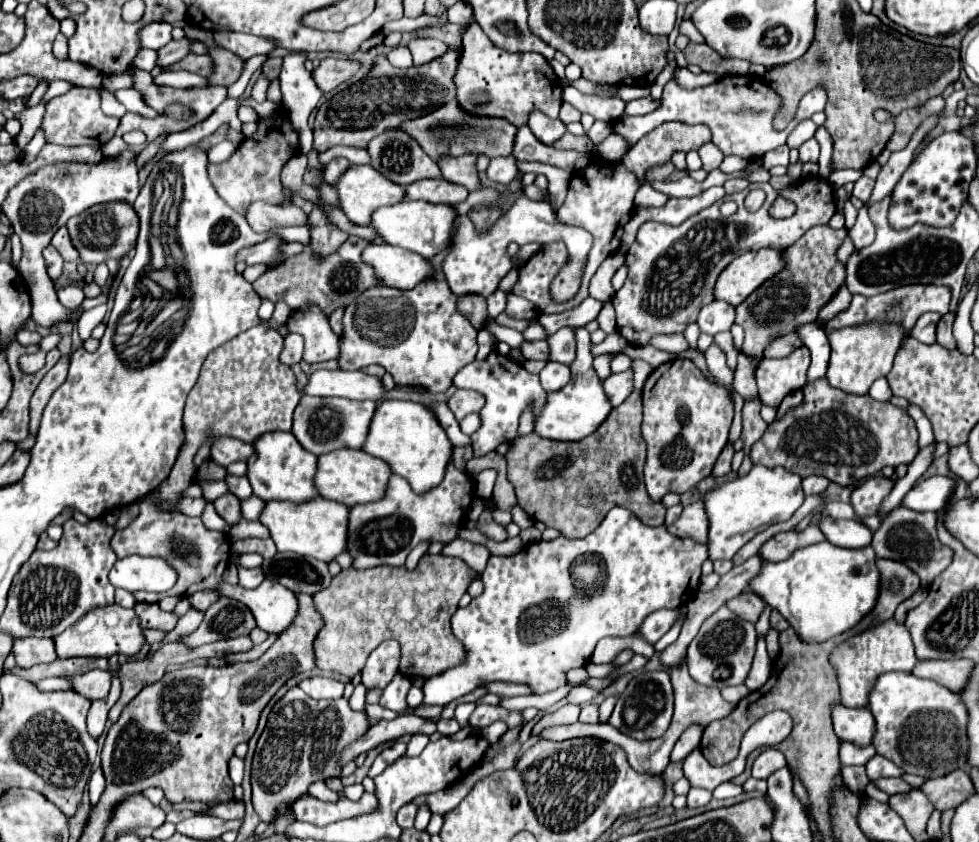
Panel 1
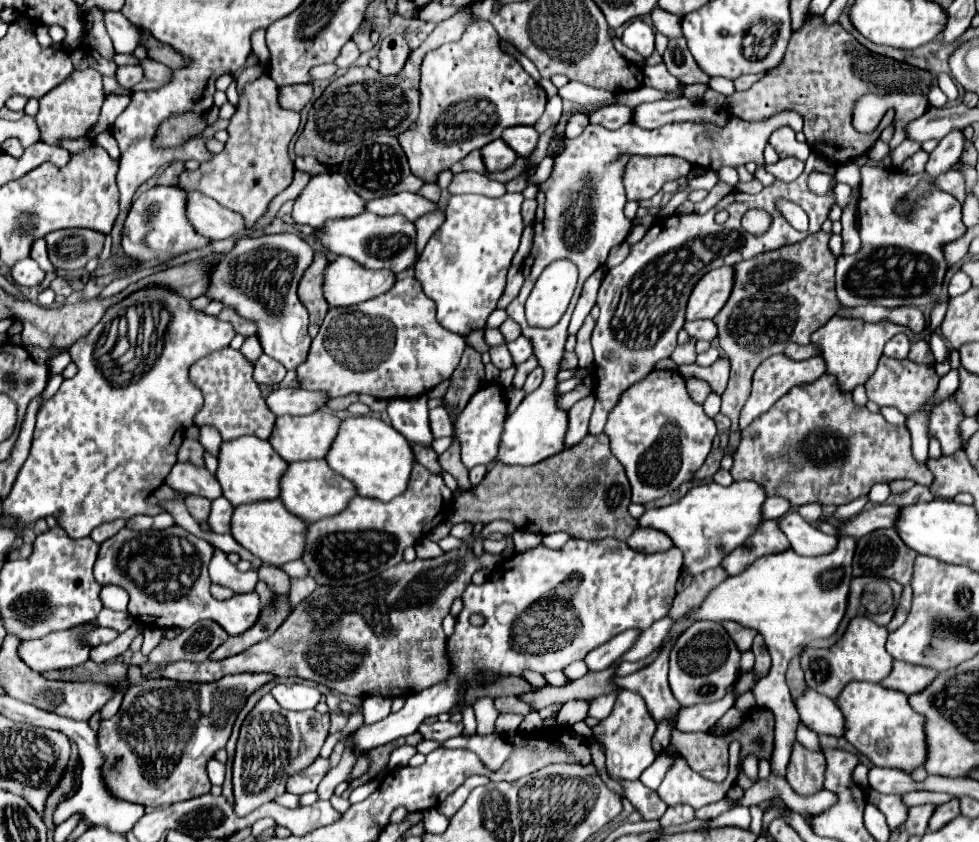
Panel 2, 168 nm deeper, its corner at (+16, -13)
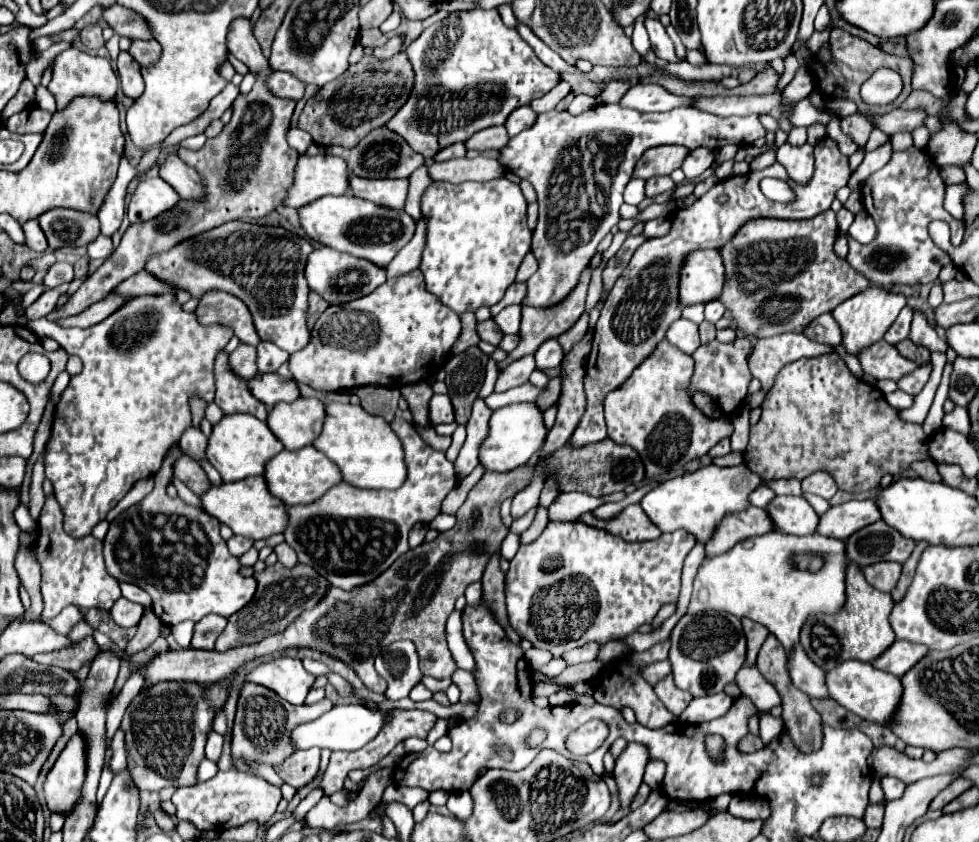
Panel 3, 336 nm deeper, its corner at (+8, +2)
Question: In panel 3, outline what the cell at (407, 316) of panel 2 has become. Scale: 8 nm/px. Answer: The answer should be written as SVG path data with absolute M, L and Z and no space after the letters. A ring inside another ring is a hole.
M420 269L404 273L400 277L386 279L370 295L344 305L330 305L312 329L310 343L290 355L290 371L298 383L306 383L320 391L340 391L360 385L384 385L402 387L408 383L420 383L432 377L450 357L452 345L460 337L460 317L446 305L440 305L438 297L432 297L424 289L424 275Z

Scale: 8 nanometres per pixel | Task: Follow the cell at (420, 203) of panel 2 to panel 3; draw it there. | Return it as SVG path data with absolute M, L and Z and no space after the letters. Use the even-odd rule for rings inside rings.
M350 175L350 191L360 199L390 209L404 209L408 197L408 179L362 179Z

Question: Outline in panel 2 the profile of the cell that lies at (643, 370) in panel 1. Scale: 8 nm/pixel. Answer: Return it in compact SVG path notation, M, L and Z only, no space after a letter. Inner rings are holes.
M810 152L810 156L808 156L808 160L806 160L806 168L804 168L804 172L794 180L794 182L790 182L790 184L786 184L786 182L780 182L780 180L776 180L772 186L766 186L760 194L754 194L754 196L750 196L750 194L744 194L744 192L732 192L732 194L728 194L726 198L722 198L710 212L706 212L706 214L672 214L672 216L668 216L668 218L664 218L664 220L658 220L650 230L648 230L648 234L644 236L644 240L640 240L638 244L634 244L632 246L632 252L630 252L630 256L620 264L620 266L616 266L616 268L612 268L612 270L608 270L606 272L606 276L604 276L604 280L602 280L602 286L600 286L600 292L598 292L598 308L600 308L600 318L598 318L598 324L596 324L596 328L594 328L594 332L592 332L592 350L594 350L594 364L596 364L596 372L594 372L594 378L596 378L596 386L594 386L594 396L596 396L596 404L594 404L594 410L592 410L592 416L590 416L590 426L588 426L588 432L590 434L600 434L602 430L604 430L604 424L606 424L606 416L608 416L608 412L618 404L618 400L620 400L620 396L634 384L634 382L638 382L638 380L642 380L642 378L646 378L652 370L654 370L654 366L656 366L656 362L658 360L662 360L662 358L668 358L670 354L672 354L672 348L676 348L676 334L678 334L678 330L684 326L684 308L686 308L686 302L688 302L688 296L690 296L690 292L692 292L692 288L694 288L694 284L696 284L696 280L700 280L700 276L704 276L704 272L708 272L708 270L712 270L712 268L720 268L720 266L726 266L728 262L732 262L732 260L728 260L728 258L732 258L734 254L732 252L736 252L736 262L740 262L740 260L746 260L746 258L752 258L752 256L758 256L760 252L770 252L770 250L774 250L774 248L780 248L780 246L788 246L788 244L794 244L794 242L800 242L802 238L806 238L808 234L814 234L814 232L818 232L820 228L822 228L822 224L824 224L824 220L828 218L828 212L830 212L830 208L836 204L836 198L834 198L834 186L830 186L830 190L824 194L824 196L818 196L818 194L814 194L814 192L810 192L810 188L808 188L808 176L810 176L810 172L824 172L824 174L830 174L832 178L834 178L834 174L836 174L836 166L828 160L828 158L824 158L824 156L820 156L820 154L816 154L816 152ZM778 196L784 196L784 198L788 198L788 200L792 200L794 204L798 204L806 214L808 214L808 218L810 218L810 226L808 226L808 232L798 232L798 230L794 230L778 212L776 212L776 208L774 208L774 204L776 204L776 198ZM720 208L724 208L724 210L728 210L730 212L730 218L720 226L720 224L716 224L714 222L714 214L720 210ZM752 208L760 208L760 210L766 210L770 216L772 216L772 224L770 224L770 228L764 232L764 234L760 234L760 236L756 236L756 234L750 234L750 232L746 232L742 226L740 226L740 220L742 220L742 216L748 212L748 210L752 210Z

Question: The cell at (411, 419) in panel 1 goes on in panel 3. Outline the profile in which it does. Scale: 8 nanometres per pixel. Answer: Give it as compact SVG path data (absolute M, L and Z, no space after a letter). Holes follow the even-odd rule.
M352 403L326 405L324 429L320 437L314 441L314 447L320 449L328 459L332 459L340 467L344 481L354 487L398 489L408 477L400 437L396 437L394 429L384 417L368 413L366 409L362 409L362 405Z

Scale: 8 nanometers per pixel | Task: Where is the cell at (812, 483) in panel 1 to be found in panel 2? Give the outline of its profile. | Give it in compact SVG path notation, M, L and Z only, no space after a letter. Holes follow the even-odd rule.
M774 496L774 498L766 498L766 502L764 502L762 508L760 508L760 514L762 514L762 520L778 520L778 518L784 516L788 510L790 510L788 500Z

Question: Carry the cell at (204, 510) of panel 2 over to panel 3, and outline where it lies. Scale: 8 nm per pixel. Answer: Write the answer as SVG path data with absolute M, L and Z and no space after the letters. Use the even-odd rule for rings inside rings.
M182 455L182 457L174 463L174 475L176 475L182 483L186 483L196 495L206 493L206 491L212 487L212 483L208 481L206 471L204 471L196 461L192 461L192 459L186 457L186 455Z

